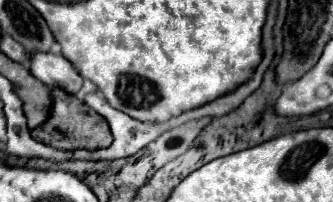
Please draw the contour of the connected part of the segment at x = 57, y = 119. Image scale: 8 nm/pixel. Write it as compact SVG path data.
M50 90L50 98L52 98L52 106L50 106L50 116L48 120L32 130L32 136L44 144L56 146L56 148L66 148L66 150L74 150L74 148L108 148L112 144L112 134L108 128L108 122L96 112L92 114L92 110L80 102L74 94L68 94L64 90Z

